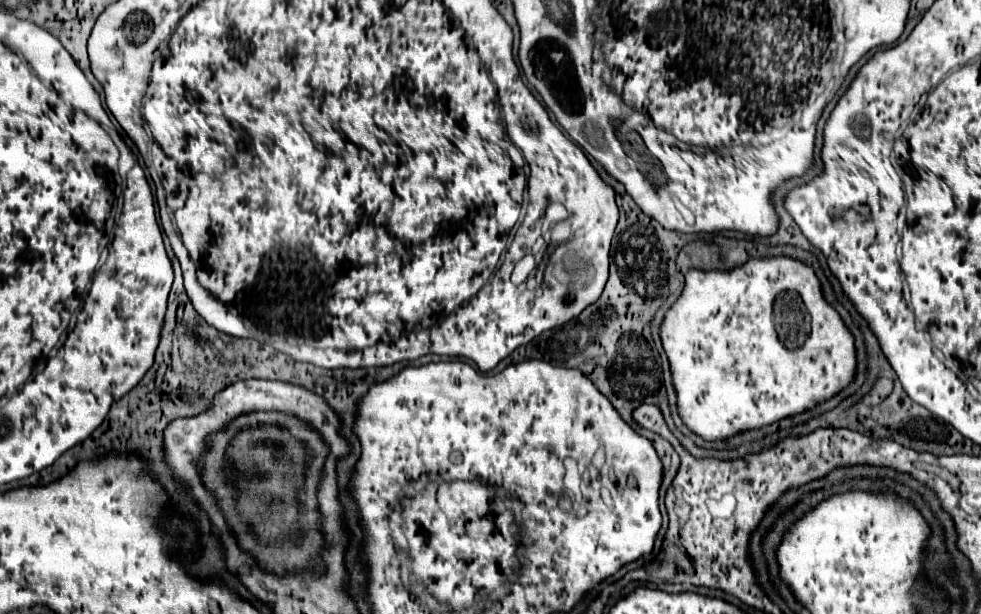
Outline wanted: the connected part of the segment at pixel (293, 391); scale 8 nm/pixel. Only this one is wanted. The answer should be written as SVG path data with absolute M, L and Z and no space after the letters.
M244 380L244 382L236 382L236 384L228 386L226 390L218 392L214 398L212 410L206 410L204 414L194 416L194 418L178 418L164 430L164 442L166 442L170 466L174 468L174 472L196 474L198 462L208 452L210 434L220 432L222 428L228 426L228 422L236 420L242 414L272 412L272 410L294 414L302 422L306 422L312 430L316 430L322 436L322 440L328 444L330 458L338 458L348 452L348 444L338 434L338 426L340 426L338 416L334 412L330 412L328 404L324 400L320 400L320 396L314 396L314 392L306 392L304 388L298 388L294 384L282 384L276 380Z

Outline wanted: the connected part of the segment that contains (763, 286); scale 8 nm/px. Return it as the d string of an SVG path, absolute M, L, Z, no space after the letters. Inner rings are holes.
M784 256L750 260L730 272L690 270L686 274L684 292L664 318L660 337L672 366L680 416L690 430L704 440L728 438L740 430L760 428L788 414L812 408L840 392L852 380L856 370L854 338L846 330L842 318L824 302L818 278L812 270L804 268L802 262ZM786 290L798 292L810 314L810 334L800 348L792 350L780 344L772 316L776 296Z

